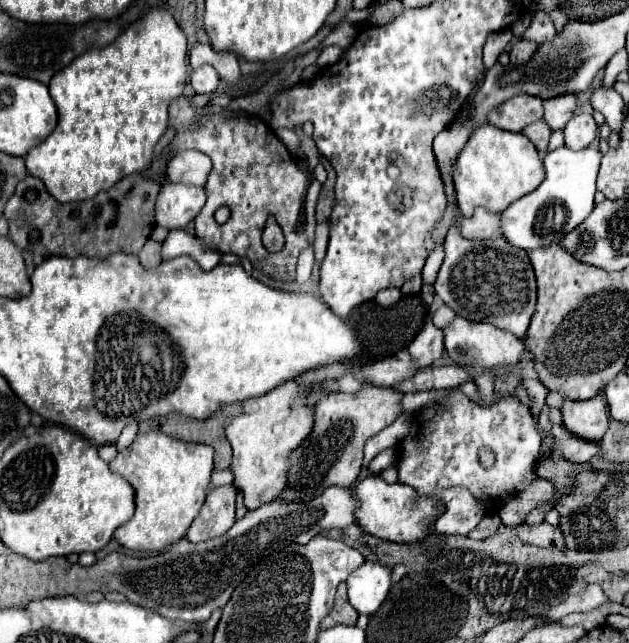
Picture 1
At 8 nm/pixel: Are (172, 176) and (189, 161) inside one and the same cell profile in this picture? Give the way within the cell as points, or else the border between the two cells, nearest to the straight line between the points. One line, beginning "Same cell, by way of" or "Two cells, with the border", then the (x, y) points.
Same cell, by way of (181, 167)

